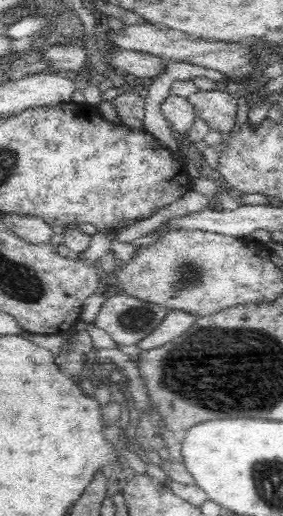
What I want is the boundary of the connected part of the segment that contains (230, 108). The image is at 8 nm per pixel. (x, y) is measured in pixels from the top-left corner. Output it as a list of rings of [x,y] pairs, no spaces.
[[[196,90],[187,98],[194,105],[196,117],[206,121],[212,129],[228,133],[236,124],[236,105],[234,94],[220,90]]]

